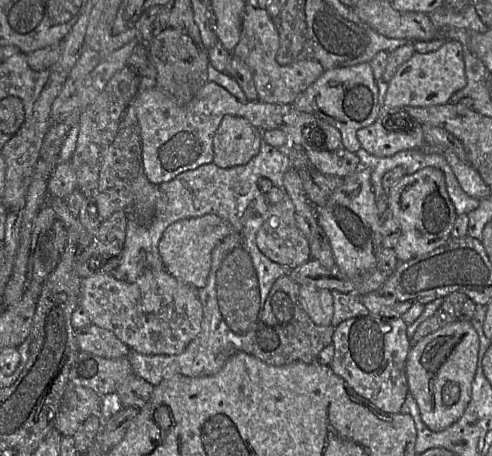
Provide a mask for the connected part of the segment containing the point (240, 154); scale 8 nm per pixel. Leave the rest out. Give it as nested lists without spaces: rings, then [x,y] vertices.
[[[226,115],[213,139],[213,163],[230,168],[248,163],[260,149],[261,131],[248,120]]]

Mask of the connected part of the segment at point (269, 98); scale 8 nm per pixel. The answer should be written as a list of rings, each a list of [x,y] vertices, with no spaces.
[[[247,3],[241,21],[240,38],[231,55],[238,57],[251,69],[259,101],[292,104],[325,70],[319,62],[312,60],[280,65],[276,61],[278,48],[279,35],[273,19],[264,8]]]

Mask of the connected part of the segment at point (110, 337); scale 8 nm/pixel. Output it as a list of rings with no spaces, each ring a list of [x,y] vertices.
[[[96,325],[76,330],[76,339],[80,351],[103,358],[117,359],[127,357],[130,349],[111,331]]]

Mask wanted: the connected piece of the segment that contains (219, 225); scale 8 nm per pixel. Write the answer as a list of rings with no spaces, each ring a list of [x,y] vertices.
[[[213,214],[184,219],[170,225],[159,242],[159,254],[165,270],[179,281],[196,288],[206,286],[211,269],[212,251],[232,231],[231,224]]]

